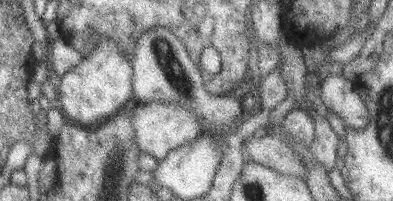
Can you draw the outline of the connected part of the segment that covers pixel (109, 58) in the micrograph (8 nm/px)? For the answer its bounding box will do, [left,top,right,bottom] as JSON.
[55,36,133,127]

